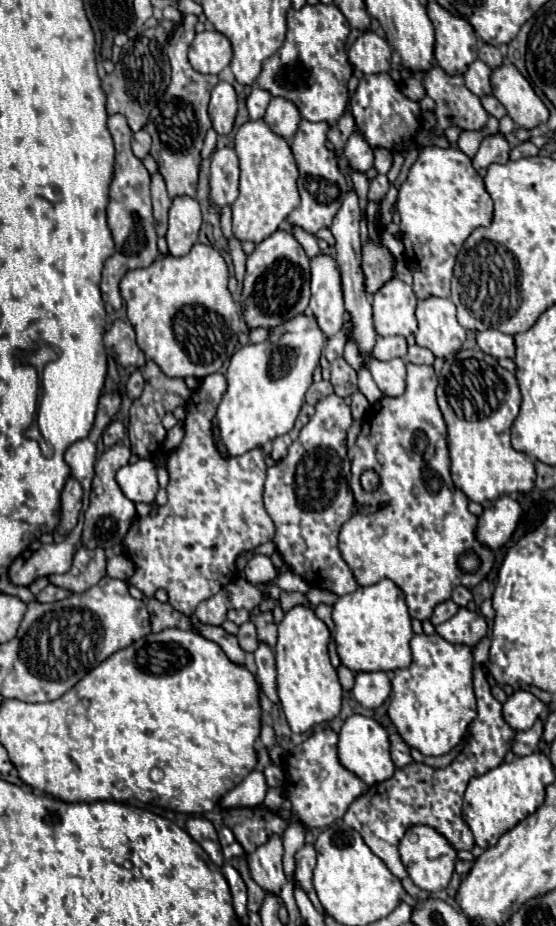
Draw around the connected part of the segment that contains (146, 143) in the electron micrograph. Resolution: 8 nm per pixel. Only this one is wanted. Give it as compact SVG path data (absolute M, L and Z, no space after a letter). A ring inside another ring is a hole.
M140 130L140 132L134 134L134 138L132 138L132 152L140 160L144 160L148 156L148 152L150 152L150 136L148 136L146 130Z

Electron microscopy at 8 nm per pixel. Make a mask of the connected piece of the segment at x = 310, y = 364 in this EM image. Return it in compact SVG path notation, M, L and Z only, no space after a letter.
M306 314L292 318L270 332L272 336L268 342L242 346L230 358L226 372L228 390L216 410L220 440L226 446L228 456L240 456L292 430L326 340L316 326L316 320Z

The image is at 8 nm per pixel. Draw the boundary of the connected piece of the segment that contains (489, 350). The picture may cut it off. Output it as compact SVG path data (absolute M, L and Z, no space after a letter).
M500 330L476 332L476 342L482 352L492 358L514 358L514 338Z

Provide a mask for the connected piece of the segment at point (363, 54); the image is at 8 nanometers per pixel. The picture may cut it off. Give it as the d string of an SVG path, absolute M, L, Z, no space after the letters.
M364 32L356 38L350 52L350 62L362 74L380 74L390 70L392 48L384 38L374 32Z

